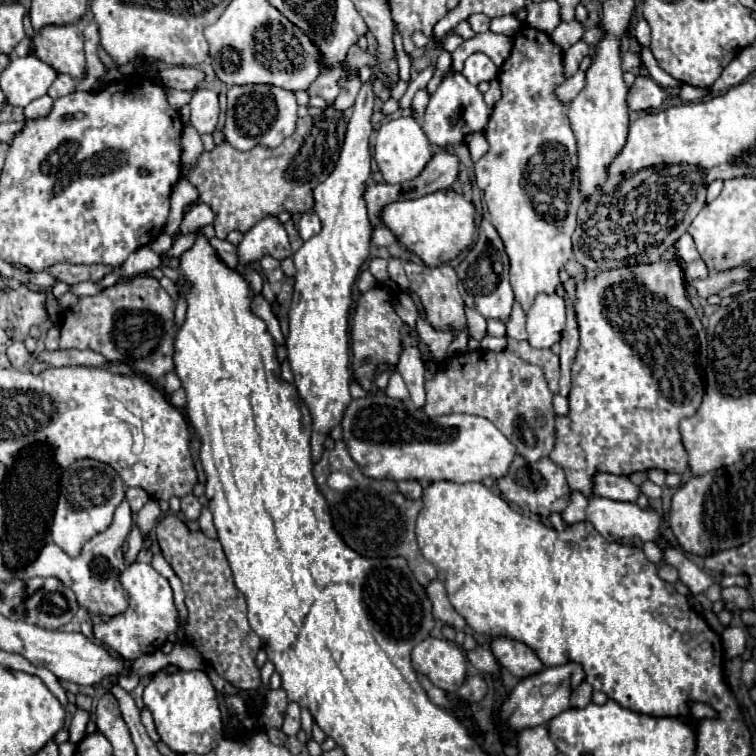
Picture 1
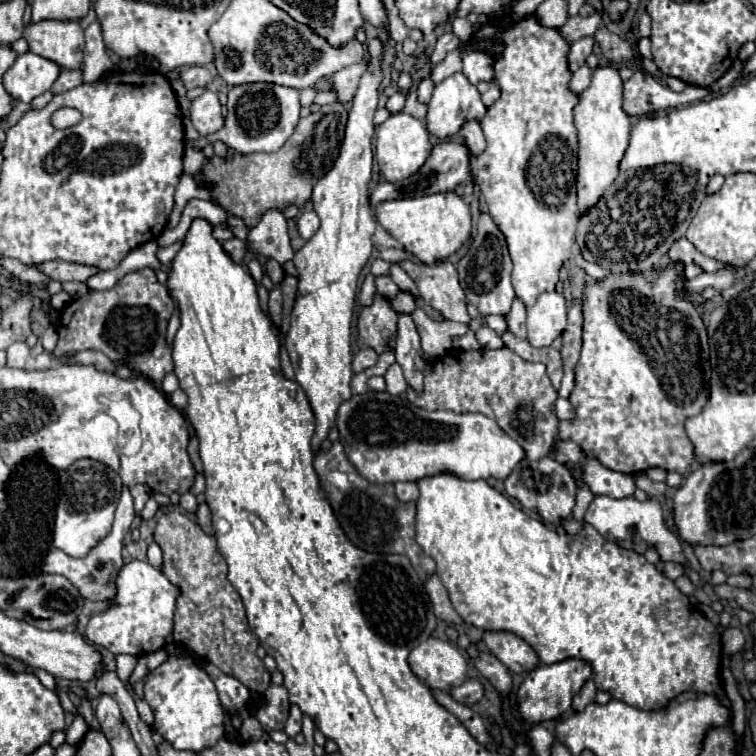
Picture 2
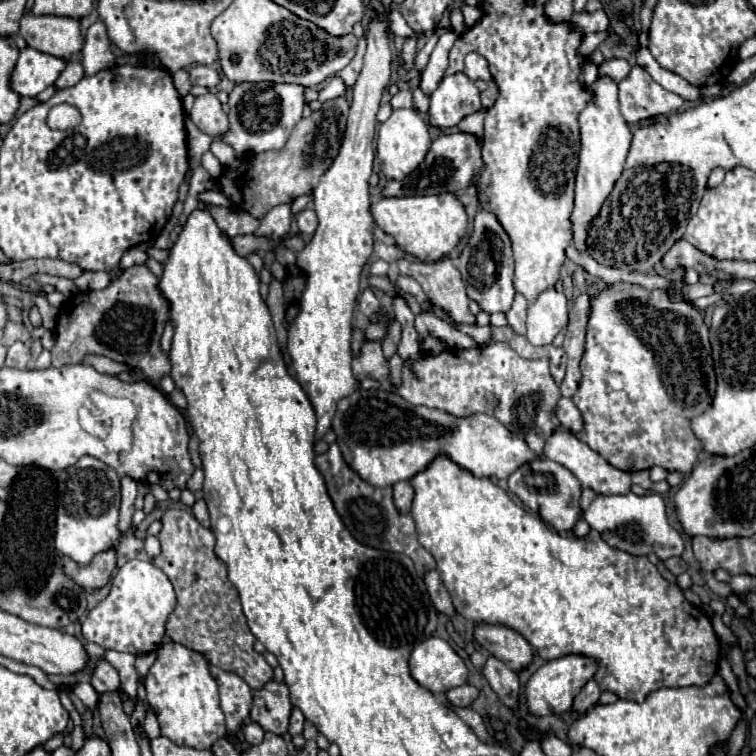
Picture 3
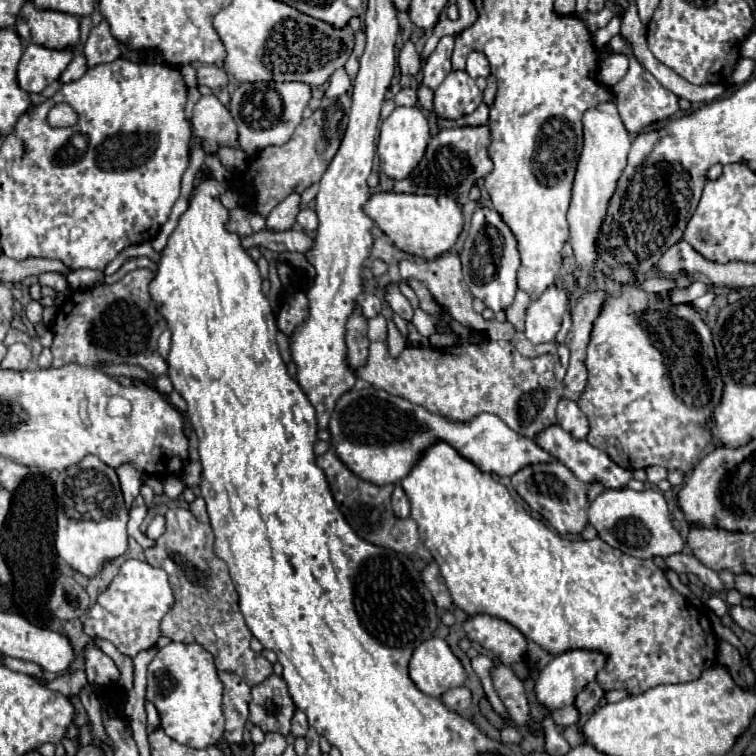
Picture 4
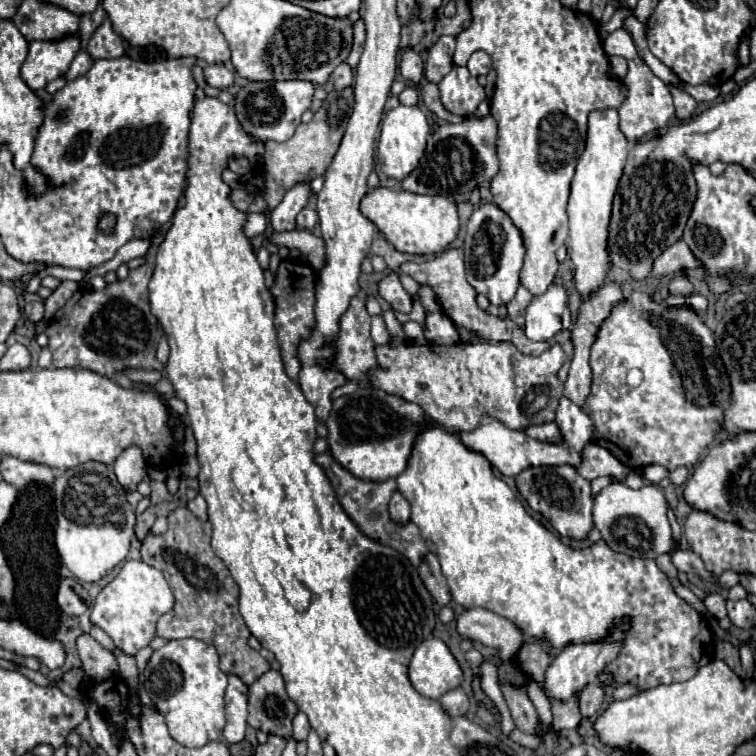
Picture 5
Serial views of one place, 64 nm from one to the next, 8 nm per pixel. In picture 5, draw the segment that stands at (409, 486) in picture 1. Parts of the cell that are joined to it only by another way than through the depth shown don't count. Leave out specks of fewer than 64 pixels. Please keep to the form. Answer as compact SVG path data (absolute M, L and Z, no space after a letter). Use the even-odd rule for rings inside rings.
M398 490L392 494L392 500L390 500L390 516L392 520L402 524L410 520L410 504Z

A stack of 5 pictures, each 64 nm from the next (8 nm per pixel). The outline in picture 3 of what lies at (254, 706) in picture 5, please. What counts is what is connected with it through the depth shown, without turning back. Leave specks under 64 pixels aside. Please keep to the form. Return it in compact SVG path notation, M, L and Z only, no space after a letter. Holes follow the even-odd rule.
M270 680L262 690L254 692L254 704L250 718L258 722L266 732L284 734L288 730L292 704L288 696L288 686L284 682Z

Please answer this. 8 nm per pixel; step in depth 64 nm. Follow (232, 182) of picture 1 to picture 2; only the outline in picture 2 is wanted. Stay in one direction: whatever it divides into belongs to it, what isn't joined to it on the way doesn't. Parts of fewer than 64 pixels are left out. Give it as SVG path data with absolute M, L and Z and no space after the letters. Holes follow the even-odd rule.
M332 102L328 106L322 106L320 112L310 114L308 118L300 118L294 134L278 152L240 154L228 148L228 158L220 158L216 154L212 158L206 158L200 174L204 176L212 202L220 202L220 208L228 216L242 218L246 228L254 228L260 222L262 214L268 210L284 210L292 204L302 208L310 200L314 184L324 174L328 174L338 158L346 116L346 108L340 102Z

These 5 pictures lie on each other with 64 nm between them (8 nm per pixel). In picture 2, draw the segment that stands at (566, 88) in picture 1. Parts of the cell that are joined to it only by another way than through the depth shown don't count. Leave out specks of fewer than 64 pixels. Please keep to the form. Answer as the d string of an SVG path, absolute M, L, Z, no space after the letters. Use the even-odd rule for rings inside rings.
M586 64L580 66L580 68L572 74L572 78L570 78L570 82L568 82L568 88L570 88L574 94L580 94L582 90L588 88L590 76L592 76L592 68L588 68Z

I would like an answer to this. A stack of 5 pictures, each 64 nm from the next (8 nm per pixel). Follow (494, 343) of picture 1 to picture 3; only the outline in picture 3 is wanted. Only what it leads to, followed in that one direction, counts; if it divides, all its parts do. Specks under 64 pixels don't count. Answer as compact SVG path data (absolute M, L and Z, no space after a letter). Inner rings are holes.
M456 324L456 330L460 330L460 332L472 336L480 346L494 342L494 338L492 338L492 328L490 328L490 326L480 328L480 326L474 326L474 324Z

